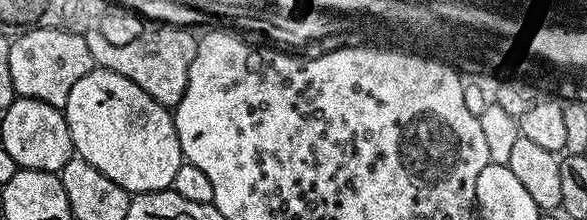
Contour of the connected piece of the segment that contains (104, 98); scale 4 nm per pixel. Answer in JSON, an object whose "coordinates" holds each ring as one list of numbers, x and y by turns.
{"coordinates":[[95,66,75,86,64,106,74,153,130,194,163,192,183,162,170,109,164,108,131,78]]}

